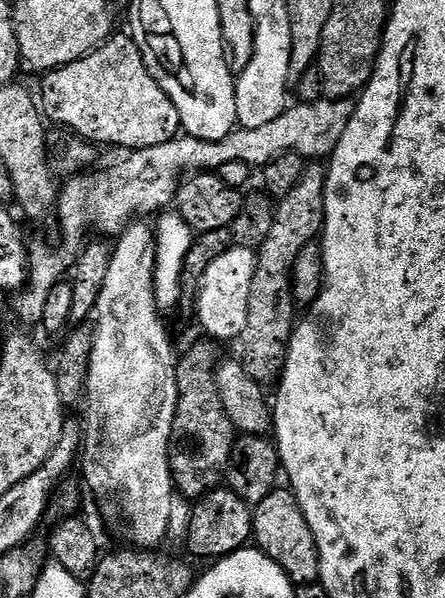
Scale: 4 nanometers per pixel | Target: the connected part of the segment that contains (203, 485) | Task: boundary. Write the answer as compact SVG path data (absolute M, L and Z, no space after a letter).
M203 338L200 344L195 344L187 353L180 355L177 360L177 414L171 431L171 474L175 478L178 495L183 498L198 498L206 496L208 492L220 487L227 471L229 454L233 450L237 439L237 430L233 422L229 422L229 414L225 414L225 406L219 397L215 385L215 369L220 363L218 343Z

